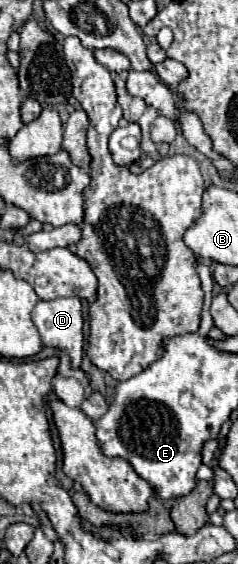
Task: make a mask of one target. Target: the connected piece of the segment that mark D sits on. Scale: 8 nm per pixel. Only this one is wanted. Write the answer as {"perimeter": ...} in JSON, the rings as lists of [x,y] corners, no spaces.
{"perimeter":[[[59,297],[39,301],[33,311],[43,345],[65,349],[71,357],[71,367],[81,365],[83,355],[83,305],[77,297]]]}

